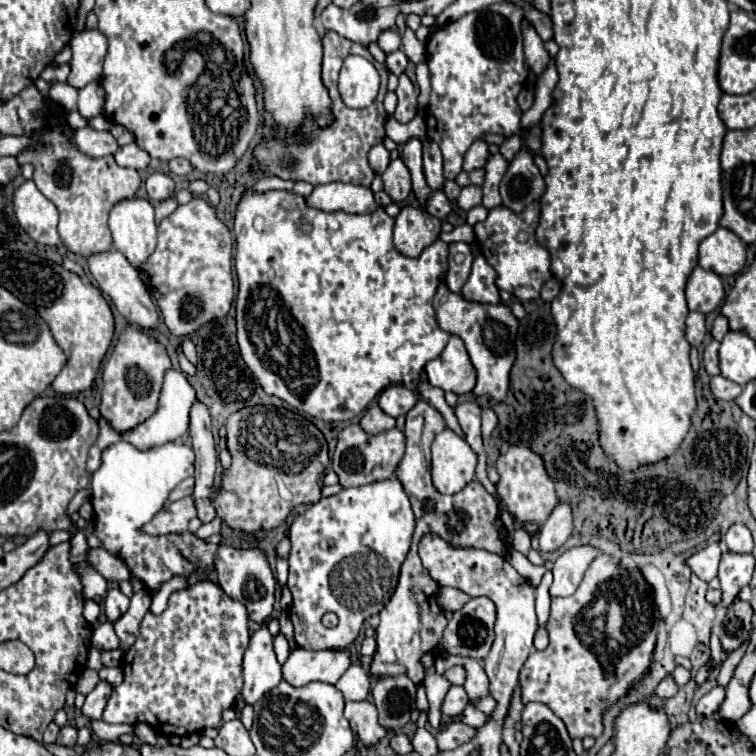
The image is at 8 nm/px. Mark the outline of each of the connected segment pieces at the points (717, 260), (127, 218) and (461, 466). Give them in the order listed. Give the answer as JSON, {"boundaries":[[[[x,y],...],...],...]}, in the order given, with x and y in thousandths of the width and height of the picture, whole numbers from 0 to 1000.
{"boundaries":[[[[948,302],[925,323],[925,352],[951,365],[978,362],[985,352],[985,323],[962,302]]],[[[187,262],[157,267],[144,283],[144,296],[152,331],[184,357],[208,325],[202,272]]],[[[589,566],[575,577],[570,587],[573,601],[573,640],[586,653],[610,651],[623,632],[628,632],[631,601],[615,585],[615,579],[604,577],[599,569]]]]}

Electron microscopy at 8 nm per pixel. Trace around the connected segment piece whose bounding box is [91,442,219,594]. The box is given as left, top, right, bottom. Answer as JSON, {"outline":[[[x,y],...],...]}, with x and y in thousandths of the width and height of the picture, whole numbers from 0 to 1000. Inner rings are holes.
{"outline":[[[157,585],[136,598],[136,614],[123,624],[123,704],[142,730],[157,735],[168,746],[173,765],[187,767],[202,786],[229,762],[250,765],[255,757],[282,749],[290,725],[290,720],[261,712],[255,704],[229,704],[218,709],[194,709],[184,704],[184,698],[192,690],[200,690],[200,685],[218,669],[226,648],[239,635],[255,630],[255,611],[258,601],[253,590],[242,585],[221,585],[194,598],[184,598],[179,590]]]}

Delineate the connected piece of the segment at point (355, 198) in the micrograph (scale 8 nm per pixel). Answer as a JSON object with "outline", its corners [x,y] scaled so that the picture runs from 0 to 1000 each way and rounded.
{"outline":[[[438,241],[414,249],[414,254],[403,259],[403,270],[427,280],[459,280],[459,283],[485,283],[501,275],[488,249],[454,241]]]}

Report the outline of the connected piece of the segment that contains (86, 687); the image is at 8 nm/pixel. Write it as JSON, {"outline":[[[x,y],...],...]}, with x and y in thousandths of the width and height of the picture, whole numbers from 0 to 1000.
{"outline":[[[112,884],[112,886],[107,889],[107,894],[104,894],[102,905],[99,905],[99,915],[118,918],[118,915],[120,915],[120,913],[128,907],[128,902],[131,902],[131,894],[128,894],[128,889],[126,889],[126,886],[118,886],[118,884]]]}

